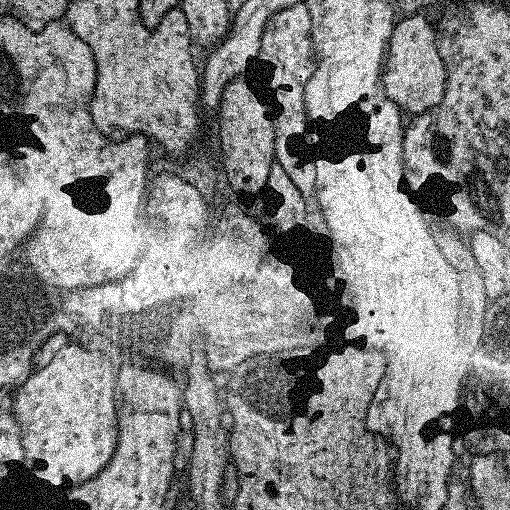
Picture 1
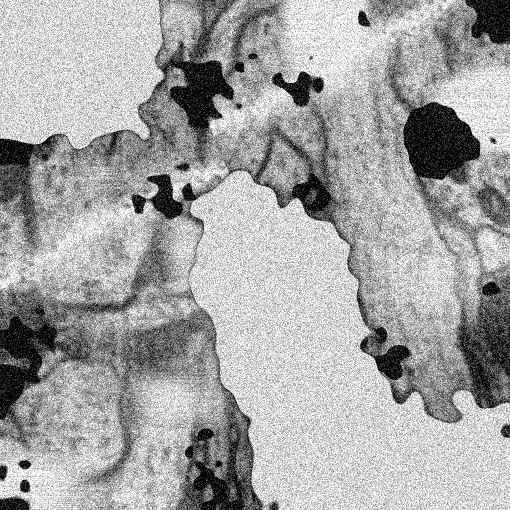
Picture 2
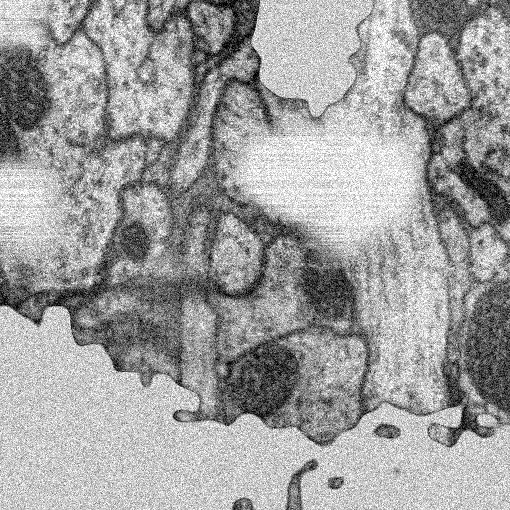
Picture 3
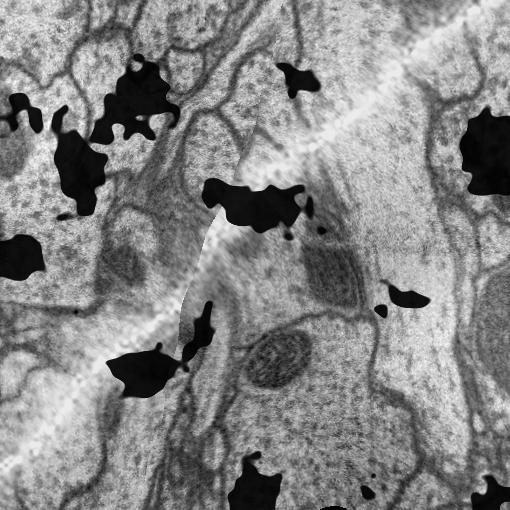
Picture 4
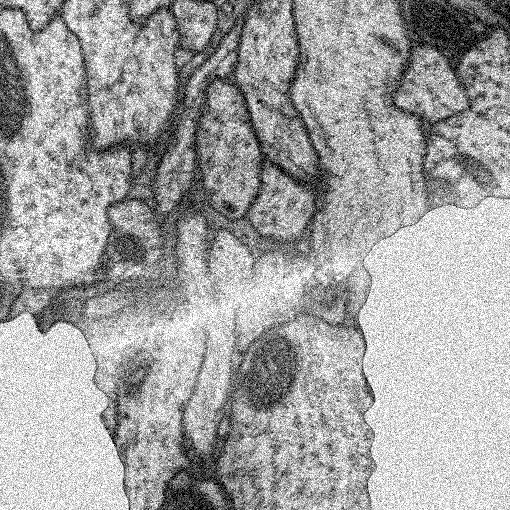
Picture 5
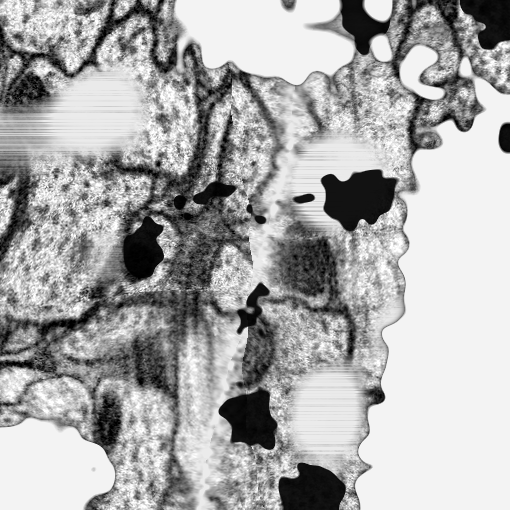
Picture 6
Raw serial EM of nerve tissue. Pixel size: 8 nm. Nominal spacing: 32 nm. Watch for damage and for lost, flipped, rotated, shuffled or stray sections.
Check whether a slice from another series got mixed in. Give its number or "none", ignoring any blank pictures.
none

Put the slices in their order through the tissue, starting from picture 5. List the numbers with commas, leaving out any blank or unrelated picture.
5, 3, 6, 4, 2, 1

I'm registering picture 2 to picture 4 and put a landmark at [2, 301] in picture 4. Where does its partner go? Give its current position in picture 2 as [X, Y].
[44, 298]

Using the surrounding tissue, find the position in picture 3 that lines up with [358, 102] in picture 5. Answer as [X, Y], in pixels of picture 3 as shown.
[374, 104]

